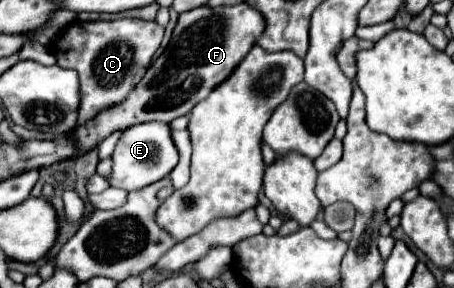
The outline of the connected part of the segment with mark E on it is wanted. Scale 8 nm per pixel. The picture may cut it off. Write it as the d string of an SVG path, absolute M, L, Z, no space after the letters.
M139 123L123 131L115 153L113 153L113 171L109 175L109 185L125 191L143 189L163 177L167 177L179 161L177 147L171 139L171 131L167 123Z

